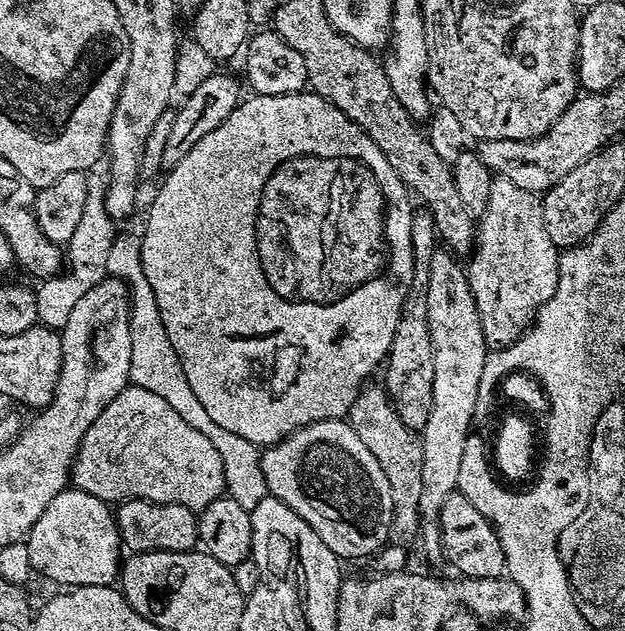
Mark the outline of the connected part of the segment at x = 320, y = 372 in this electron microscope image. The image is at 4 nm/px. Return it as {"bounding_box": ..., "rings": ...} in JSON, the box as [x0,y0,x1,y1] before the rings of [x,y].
{"bounding_box":[140,90,414,446],"rings":[[[311,90],[303,92],[291,92],[281,96],[257,96],[255,94],[241,99],[236,109],[232,111],[218,126],[218,130],[210,130],[182,162],[178,162],[172,168],[167,169],[163,177],[164,185],[156,192],[152,205],[148,208],[148,221],[144,224],[144,232],[140,236],[140,257],[142,258],[142,270],[146,270],[146,278],[150,281],[150,290],[154,290],[154,299],[158,302],[158,310],[162,314],[162,326],[166,326],[166,334],[170,337],[170,346],[174,346],[174,354],[178,354],[178,362],[182,362],[182,370],[186,374],[186,382],[190,382],[190,390],[194,390],[198,402],[202,402],[204,409],[210,413],[210,418],[222,426],[222,430],[230,430],[230,434],[238,434],[238,438],[246,438],[246,442],[254,442],[257,446],[277,444],[285,436],[298,429],[304,428],[307,424],[322,422],[323,420],[338,420],[347,417],[350,406],[365,387],[368,375],[376,367],[383,365],[388,358],[390,342],[394,342],[394,330],[398,330],[398,318],[402,314],[402,302],[406,302],[406,294],[412,285],[413,254],[412,243],[410,242],[410,226],[412,225],[412,213],[414,211],[413,201],[410,199],[408,187],[398,178],[394,166],[386,162],[386,154],[378,150],[378,146],[368,137],[365,132],[356,125],[338,106],[326,102],[326,98],[317,96]]]}

